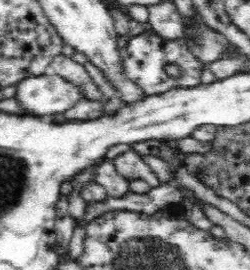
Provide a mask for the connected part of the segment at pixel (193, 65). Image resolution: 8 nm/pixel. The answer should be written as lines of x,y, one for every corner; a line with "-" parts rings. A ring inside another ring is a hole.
146,30
128,40
126,46
122,48
122,56
124,65
126,65
126,73
140,83
140,87
144,89
146,96
166,92
176,85
189,87
200,82
202,63
191,51
184,37
178,38
178,40
166,40
160,38
156,33
-
169,64
175,64
180,68
178,78
169,76
164,70
164,67

